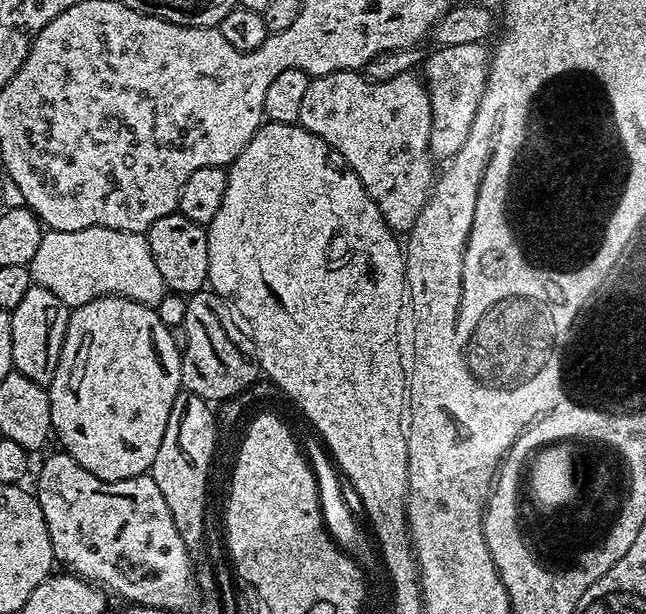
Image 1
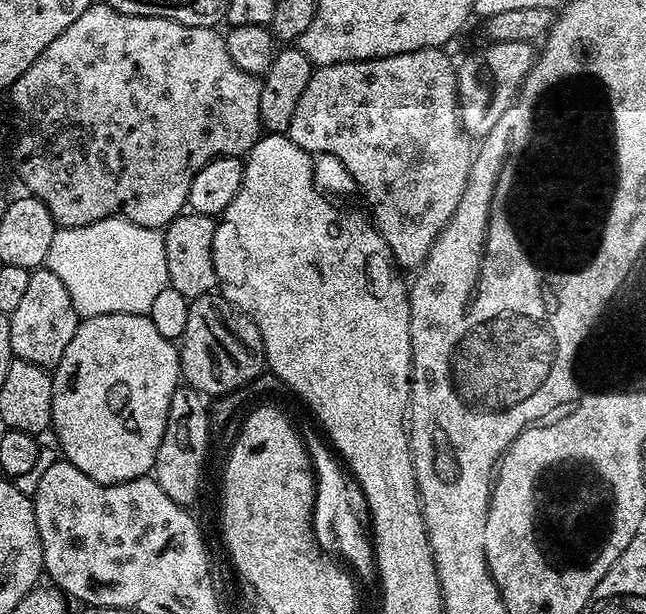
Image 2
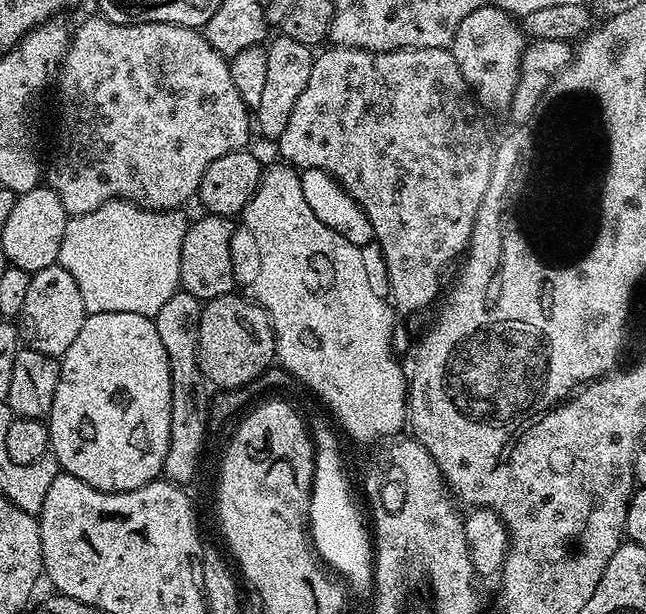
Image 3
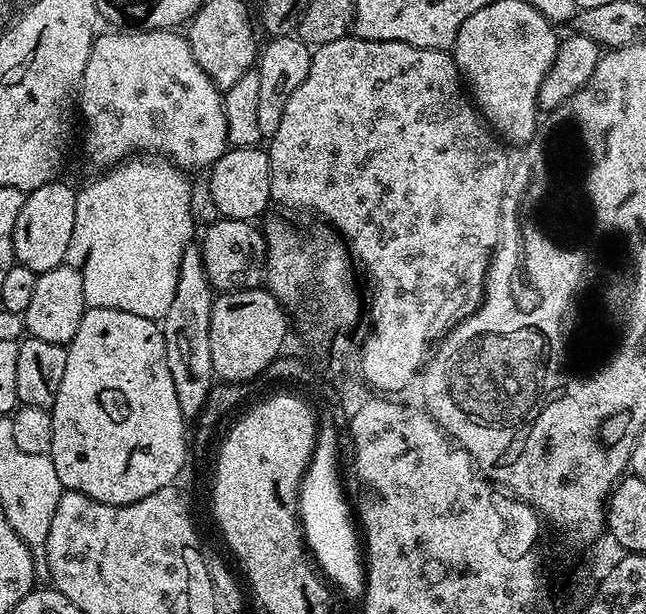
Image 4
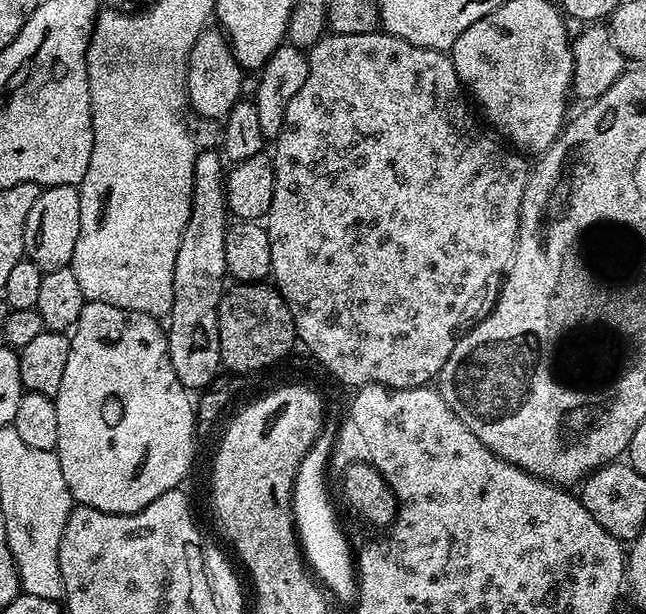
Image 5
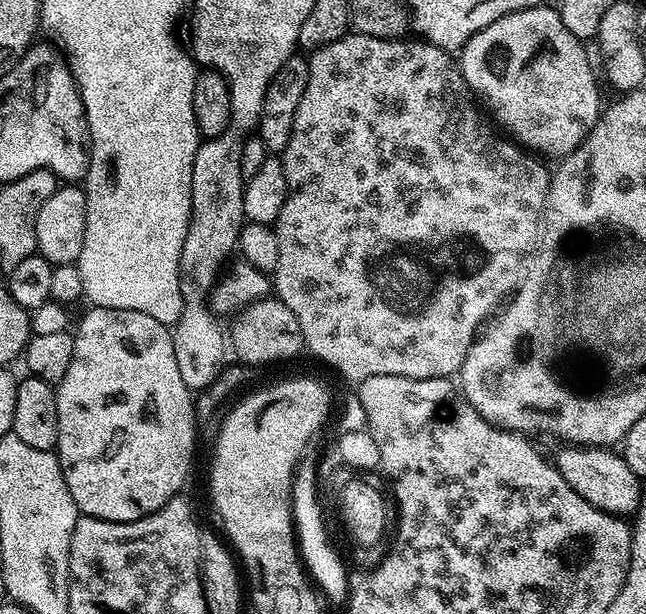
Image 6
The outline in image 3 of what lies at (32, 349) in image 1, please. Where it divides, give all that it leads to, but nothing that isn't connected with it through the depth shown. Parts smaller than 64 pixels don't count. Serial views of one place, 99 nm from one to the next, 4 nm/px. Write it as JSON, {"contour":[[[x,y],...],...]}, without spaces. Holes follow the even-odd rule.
{"contour":[[[57,262],[54,266],[46,266],[46,270],[32,273],[26,303],[18,317],[23,347],[38,350],[38,354],[57,358],[63,356],[66,350],[70,350],[70,342],[74,342],[78,330],[82,330],[85,315],[82,290],[78,290],[78,282],[70,278],[70,270]]]}

